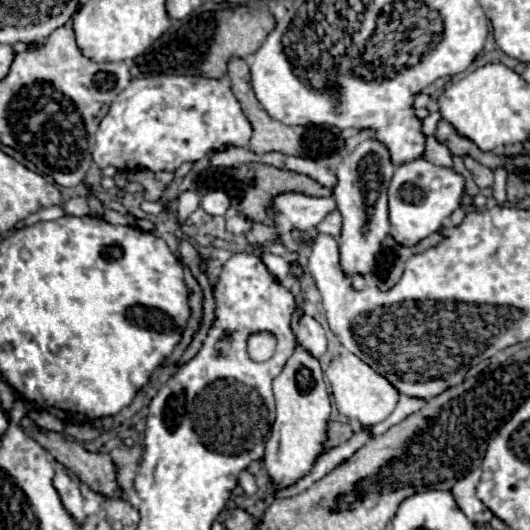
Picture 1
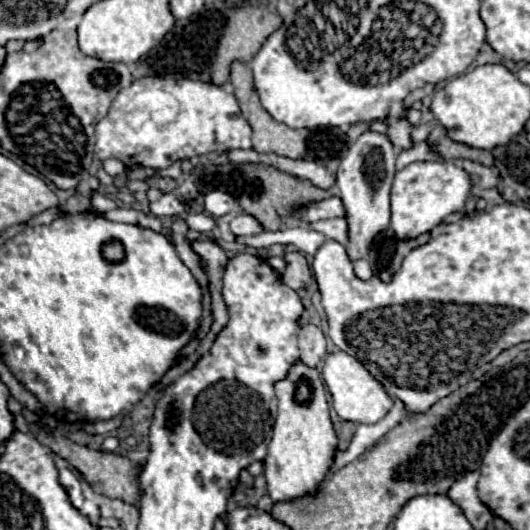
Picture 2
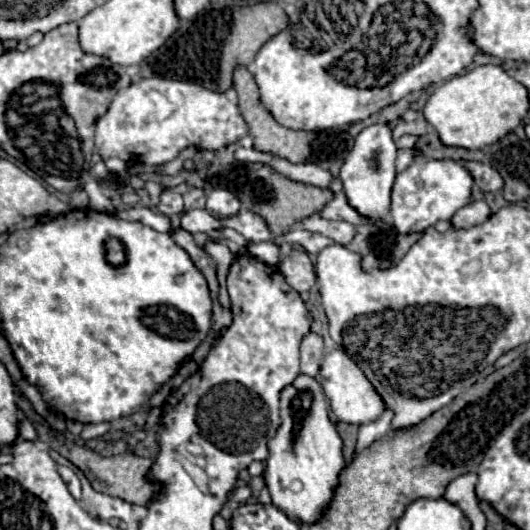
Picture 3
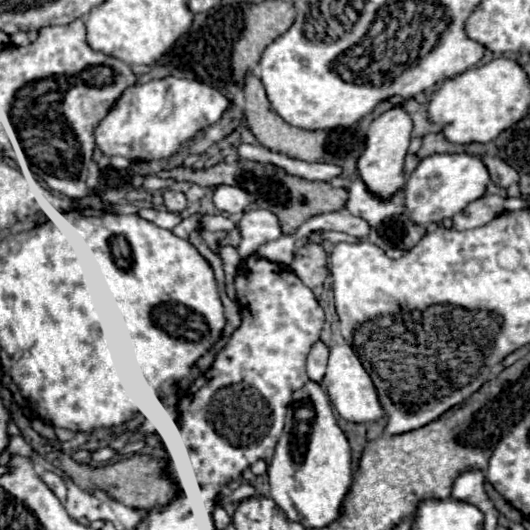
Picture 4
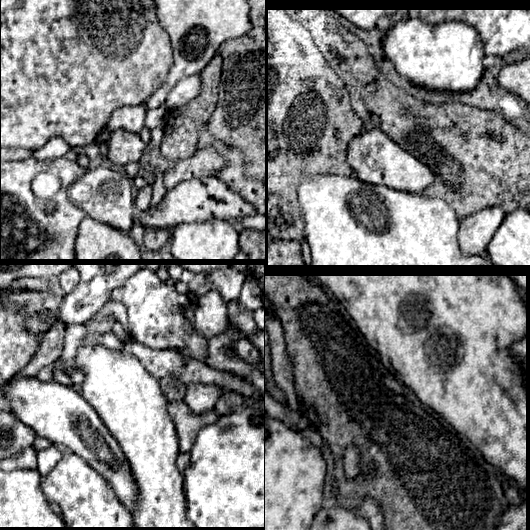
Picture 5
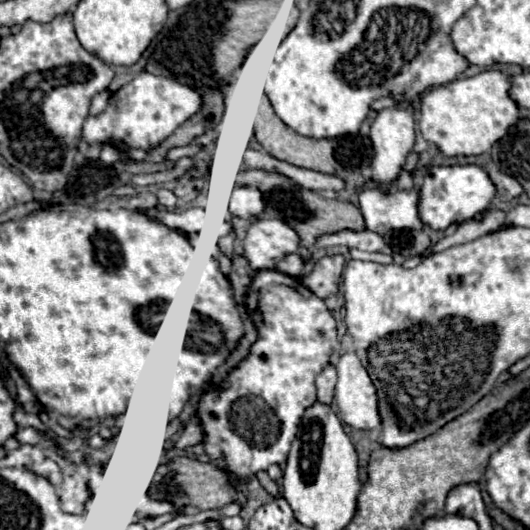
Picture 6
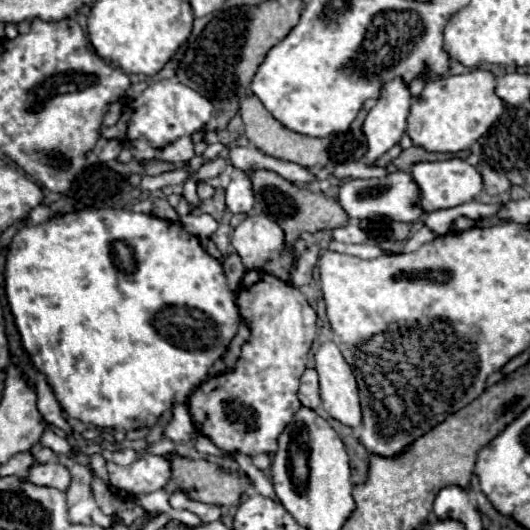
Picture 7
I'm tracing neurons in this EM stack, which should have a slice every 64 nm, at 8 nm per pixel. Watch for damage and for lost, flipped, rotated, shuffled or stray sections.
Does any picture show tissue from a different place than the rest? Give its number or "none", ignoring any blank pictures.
5

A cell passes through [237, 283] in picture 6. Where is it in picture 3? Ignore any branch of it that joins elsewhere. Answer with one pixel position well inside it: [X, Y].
[224, 258]

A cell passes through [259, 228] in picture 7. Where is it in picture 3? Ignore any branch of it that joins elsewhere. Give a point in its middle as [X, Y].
[256, 230]

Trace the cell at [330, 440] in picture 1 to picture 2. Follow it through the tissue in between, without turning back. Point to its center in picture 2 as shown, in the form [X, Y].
[345, 430]

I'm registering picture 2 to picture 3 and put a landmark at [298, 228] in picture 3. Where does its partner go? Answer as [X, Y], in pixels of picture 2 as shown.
[298, 228]

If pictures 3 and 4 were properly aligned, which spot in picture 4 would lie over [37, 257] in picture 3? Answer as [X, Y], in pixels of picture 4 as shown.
[28, 261]

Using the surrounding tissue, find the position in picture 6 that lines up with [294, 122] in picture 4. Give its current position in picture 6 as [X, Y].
[298, 129]

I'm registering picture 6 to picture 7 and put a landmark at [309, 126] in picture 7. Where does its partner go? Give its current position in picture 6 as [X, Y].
[318, 129]

